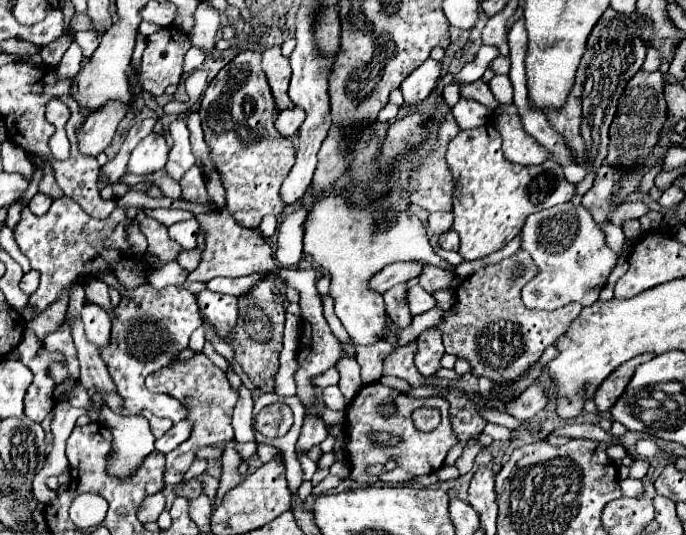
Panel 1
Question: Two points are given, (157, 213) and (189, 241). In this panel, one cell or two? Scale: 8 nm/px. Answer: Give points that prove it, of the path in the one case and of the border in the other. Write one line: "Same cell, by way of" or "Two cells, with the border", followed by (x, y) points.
Two cells, with the border (168, 228), (177, 222), (189, 220), (194, 217)

